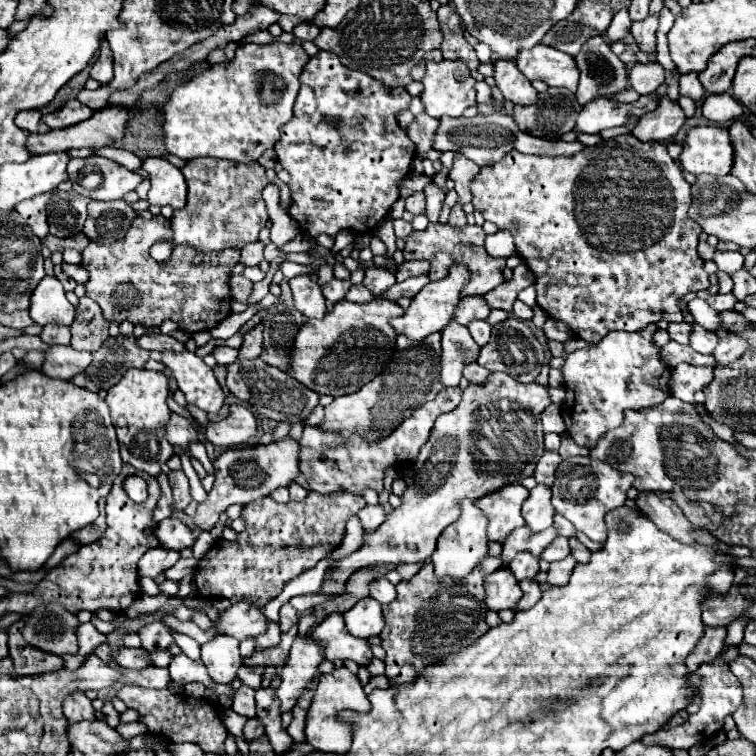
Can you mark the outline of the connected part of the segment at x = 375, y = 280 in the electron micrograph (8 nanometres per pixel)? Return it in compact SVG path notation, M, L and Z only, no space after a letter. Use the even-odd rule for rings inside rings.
M370 266L364 270L364 280L362 284L372 290L374 294L382 294L386 288L390 288L396 282L394 272L390 272L388 268L380 268L380 266Z

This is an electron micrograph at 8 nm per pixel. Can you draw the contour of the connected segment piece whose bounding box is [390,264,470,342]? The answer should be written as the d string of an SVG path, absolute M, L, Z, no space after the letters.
M452 264L450 270L448 270L448 274L442 280L428 282L412 298L412 304L406 308L406 312L402 316L394 318L390 324L394 326L394 330L398 330L398 334L406 334L410 340L416 340L416 342L424 340L432 332L444 330L444 326L454 320L454 312L458 308L460 294L466 288L468 282L470 282L470 270L468 270L468 266L466 264Z

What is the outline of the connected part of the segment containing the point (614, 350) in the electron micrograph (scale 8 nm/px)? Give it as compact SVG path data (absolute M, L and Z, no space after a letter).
M656 324L632 334L614 330L596 346L588 346L566 356L562 366L566 390L562 418L566 434L580 446L594 448L608 430L622 424L624 410L650 408L670 396L672 368L662 362L660 346L654 342L656 330Z

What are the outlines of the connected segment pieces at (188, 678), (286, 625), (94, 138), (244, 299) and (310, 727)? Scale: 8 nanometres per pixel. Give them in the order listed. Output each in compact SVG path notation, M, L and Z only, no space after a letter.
M178 654L172 658L170 666L168 666L170 678L178 684L188 684L188 682L201 682L205 687L214 692L216 683L208 675L208 672L202 662L194 662L190 660L186 654Z
M284 604L280 608L280 622L278 624L280 624L282 632L288 632L294 624L298 624L298 612L292 604Z
M106 106L104 110L94 112L92 118L88 118L82 124L74 124L74 126L62 128L62 130L50 130L46 134L30 134L26 146L32 154L62 152L62 150L70 150L70 148L104 148L104 146L112 146L112 144L122 142L128 118L130 118L128 108L124 108L124 106Z
M232 276L230 278L230 298L240 304L248 304L248 298L252 294L252 282L248 282L244 276Z
M346 666L334 668L330 674L320 676L320 684L314 692L314 700L308 708L306 720L306 742L320 752L348 752L352 744L352 726L342 722L338 714L342 710L362 710L366 708L366 694L356 674L352 674Z

